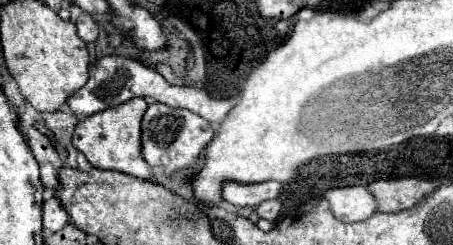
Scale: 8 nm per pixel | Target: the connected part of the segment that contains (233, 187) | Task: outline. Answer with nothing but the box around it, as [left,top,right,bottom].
[222,181,282,207]

